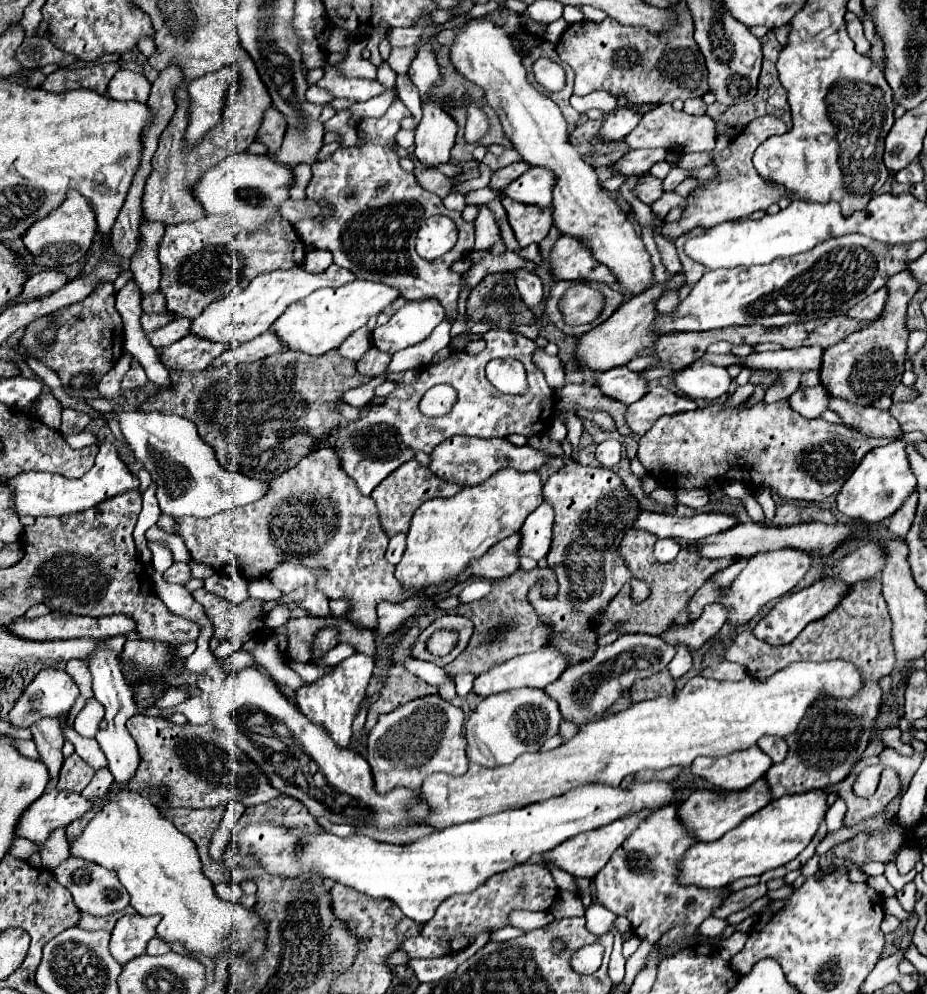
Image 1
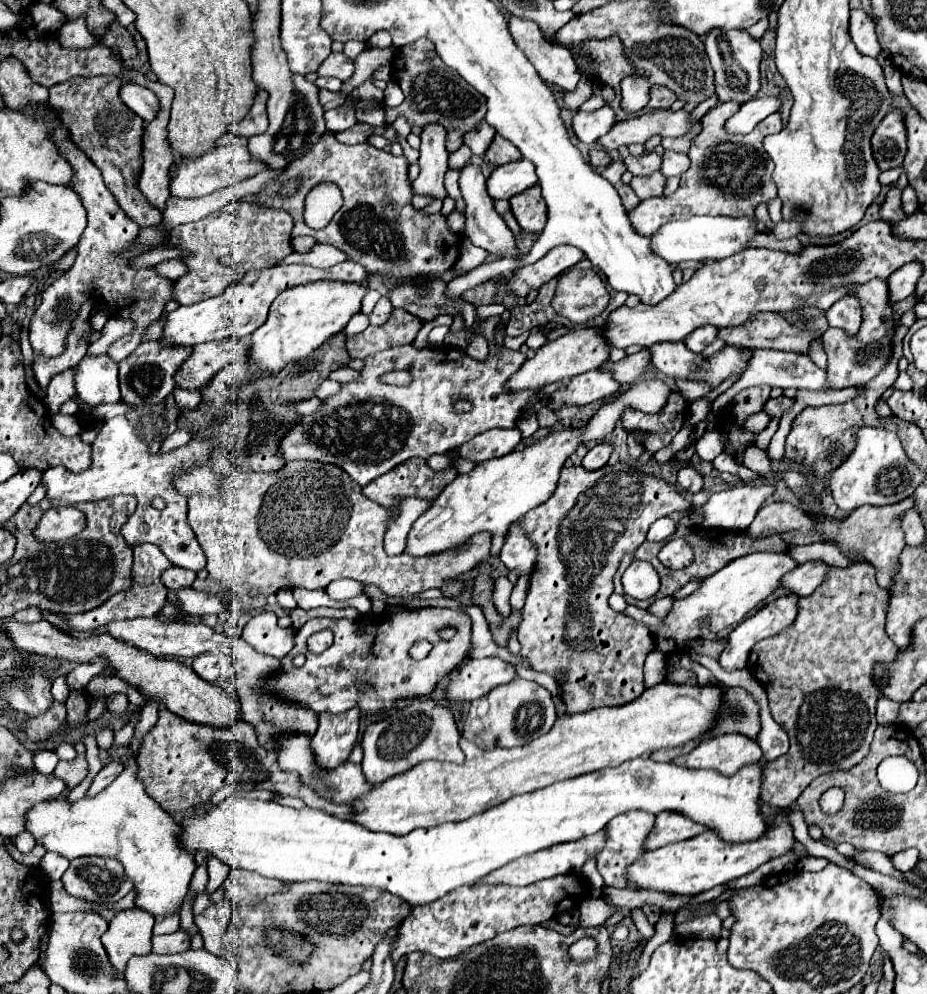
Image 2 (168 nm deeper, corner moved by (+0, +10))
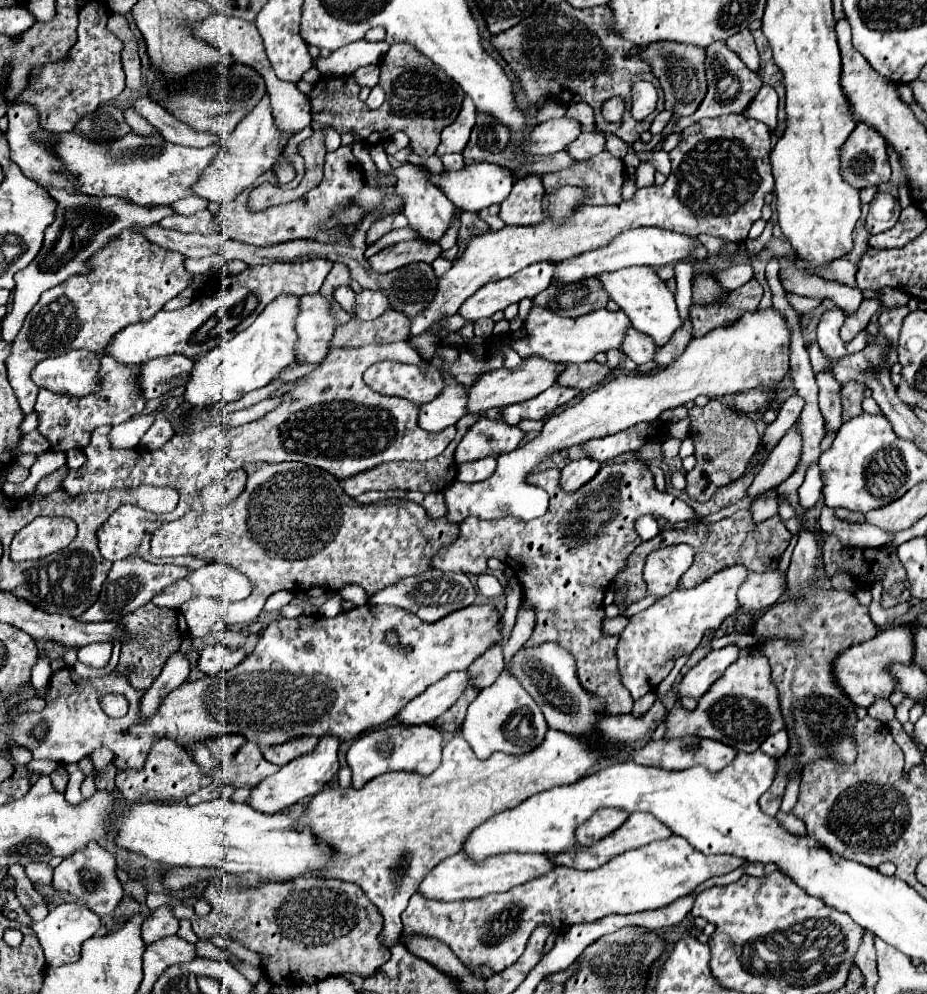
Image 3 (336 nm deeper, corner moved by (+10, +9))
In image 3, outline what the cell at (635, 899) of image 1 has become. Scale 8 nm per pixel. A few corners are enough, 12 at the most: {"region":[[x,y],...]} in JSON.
{"region":[[615,807],[599,809],[575,831],[577,843],[591,845],[617,825],[625,813]]}

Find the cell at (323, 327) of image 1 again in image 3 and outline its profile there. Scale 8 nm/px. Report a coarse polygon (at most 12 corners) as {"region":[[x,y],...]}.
{"region":[[297,297],[195,361],[191,407],[237,401],[295,361]]}

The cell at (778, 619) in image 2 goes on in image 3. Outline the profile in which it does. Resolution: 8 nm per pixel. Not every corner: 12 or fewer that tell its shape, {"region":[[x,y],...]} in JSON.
{"region":[[739,647],[711,651],[677,685],[677,697],[701,699],[737,659]]}

